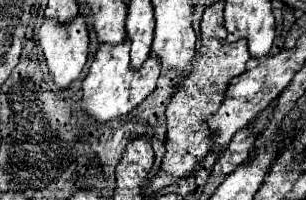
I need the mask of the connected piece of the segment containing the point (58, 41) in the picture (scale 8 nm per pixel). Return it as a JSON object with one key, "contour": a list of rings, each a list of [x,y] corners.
{"contour":[[[75,17],[67,27],[61,27],[55,21],[45,21],[39,29],[39,45],[55,85],[65,89],[81,75],[87,63],[87,25],[81,17]]]}

